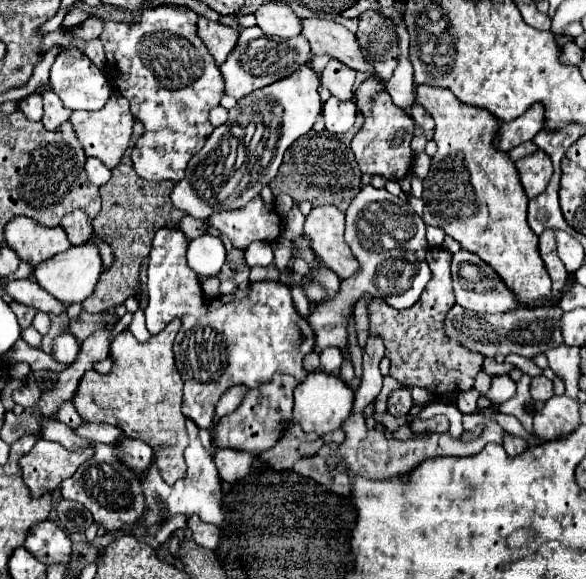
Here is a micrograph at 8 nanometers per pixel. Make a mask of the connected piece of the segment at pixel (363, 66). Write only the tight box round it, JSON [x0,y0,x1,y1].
[300,19,374,75]

